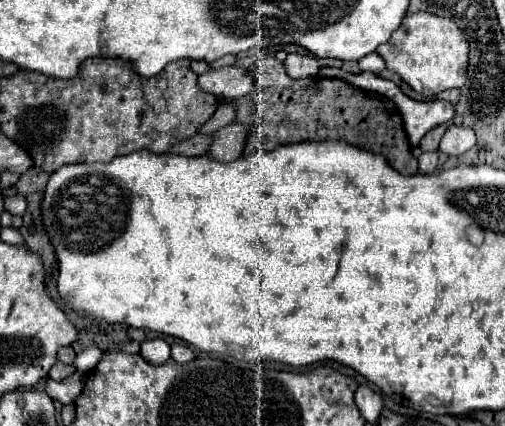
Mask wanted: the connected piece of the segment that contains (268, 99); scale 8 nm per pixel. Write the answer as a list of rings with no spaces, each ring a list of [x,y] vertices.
[[[264,56],[254,64],[254,78],[258,92],[236,100],[236,122],[252,126],[244,154],[256,150],[270,152],[282,144],[304,140],[344,140],[352,146],[386,156],[388,164],[398,172],[418,172],[418,162],[406,142],[400,114],[388,98],[358,90],[342,80],[326,80],[320,76],[294,80],[286,74],[284,64],[274,56]]]

